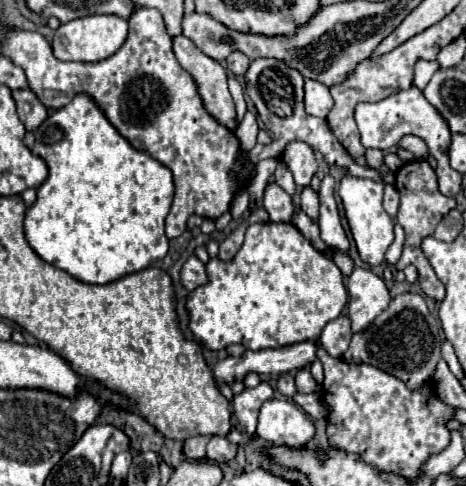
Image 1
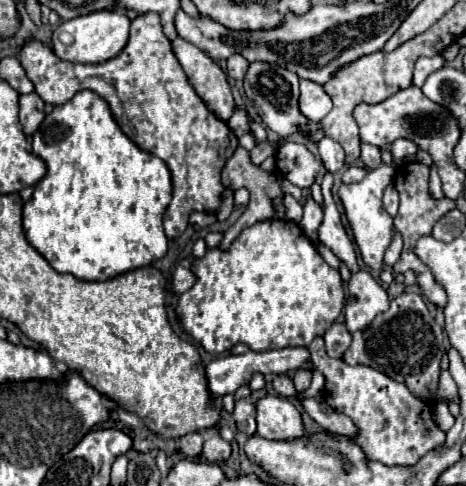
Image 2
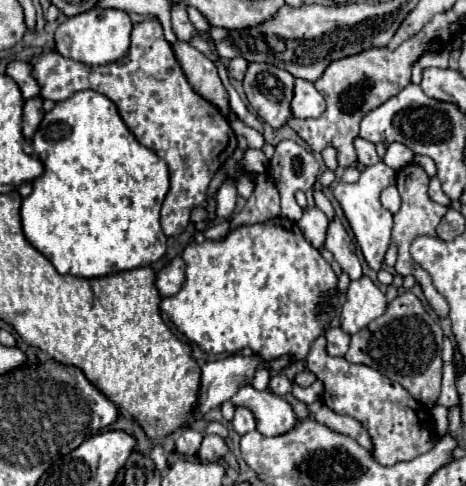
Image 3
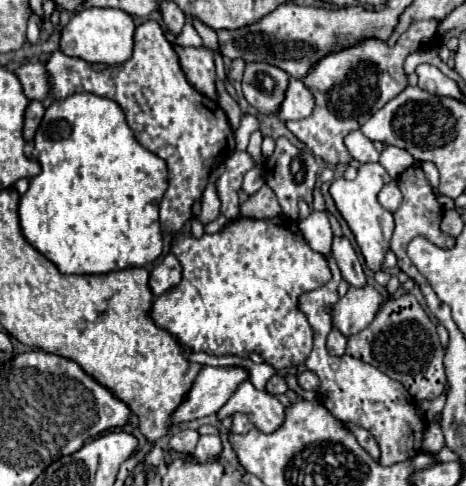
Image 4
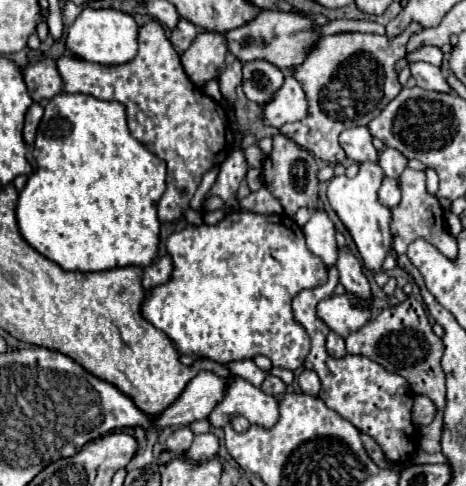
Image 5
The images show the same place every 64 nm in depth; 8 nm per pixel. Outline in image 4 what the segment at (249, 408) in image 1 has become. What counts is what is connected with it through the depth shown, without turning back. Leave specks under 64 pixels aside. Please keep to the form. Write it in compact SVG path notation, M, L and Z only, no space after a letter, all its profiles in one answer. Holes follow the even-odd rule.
M238 412L232 418L234 418L234 424L232 424L232 432L234 434L246 434L246 432L250 432L250 428L254 428L252 422L250 422L250 418L246 414Z

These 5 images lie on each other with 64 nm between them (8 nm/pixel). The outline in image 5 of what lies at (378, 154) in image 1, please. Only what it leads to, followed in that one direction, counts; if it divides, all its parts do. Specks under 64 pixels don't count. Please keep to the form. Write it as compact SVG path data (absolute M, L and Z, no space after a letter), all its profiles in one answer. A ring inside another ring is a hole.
M368 126L344 130L340 134L340 146L344 148L346 156L358 164L378 160L378 152L372 146L372 134L368 132Z

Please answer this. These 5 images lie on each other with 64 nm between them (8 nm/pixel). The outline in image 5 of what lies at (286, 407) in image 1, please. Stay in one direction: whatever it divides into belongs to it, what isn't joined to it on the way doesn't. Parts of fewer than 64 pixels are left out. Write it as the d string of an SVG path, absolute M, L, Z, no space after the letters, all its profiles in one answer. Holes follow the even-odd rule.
M230 376L224 402L216 404L216 408L208 414L208 422L216 428L224 428L224 424L236 416L248 418L250 424L270 428L278 420L278 400L270 394L264 394L244 378Z

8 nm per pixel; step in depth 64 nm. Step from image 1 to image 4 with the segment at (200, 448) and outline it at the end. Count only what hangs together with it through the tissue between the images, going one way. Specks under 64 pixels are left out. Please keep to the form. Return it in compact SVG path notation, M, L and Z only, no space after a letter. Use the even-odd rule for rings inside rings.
M186 428L186 430L182 430L170 438L170 448L176 452L182 452L182 454L190 454L196 448L198 438L200 438L200 434L196 430Z

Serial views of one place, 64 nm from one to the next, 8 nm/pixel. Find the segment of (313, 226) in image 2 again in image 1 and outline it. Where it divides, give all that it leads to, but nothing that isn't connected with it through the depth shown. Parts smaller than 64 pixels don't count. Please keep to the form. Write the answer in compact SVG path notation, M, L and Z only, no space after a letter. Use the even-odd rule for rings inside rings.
M306 186L306 188L302 188L302 192L300 192L300 198L302 198L302 202L300 202L300 208L302 208L302 212L310 218L310 220L318 220L318 194L310 188L310 186Z

